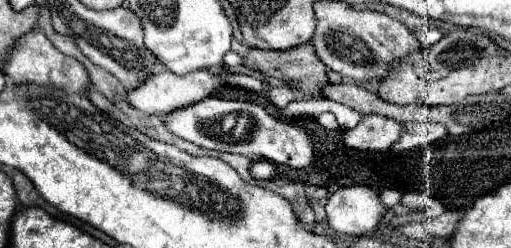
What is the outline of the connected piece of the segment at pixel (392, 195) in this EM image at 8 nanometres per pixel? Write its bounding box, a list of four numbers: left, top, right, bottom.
[380,188,402,210]

